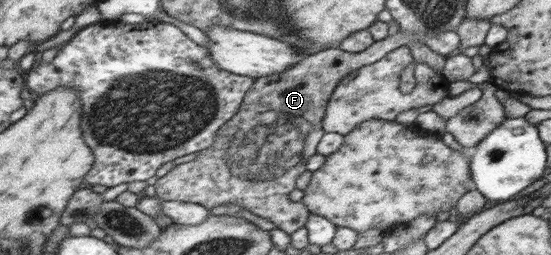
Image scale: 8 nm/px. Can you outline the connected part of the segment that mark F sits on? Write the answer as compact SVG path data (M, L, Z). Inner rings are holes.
M398 30L394 35L373 41L368 48L357 53L340 48L323 49L303 57L284 73L256 79L248 88L238 112L218 130L213 144L202 149L196 159L174 165L164 176L158 177L154 184L155 196L161 200L199 204L207 209L219 204L237 204L256 216L270 220L276 229L286 234L303 228L307 225L308 217L313 214L308 212L308 207L302 205L301 201L292 202L292 190L296 190L296 177L308 170L308 158L316 154L319 141L323 140L323 118L333 88L353 71L379 61L400 45L412 43L414 38L416 35Z

